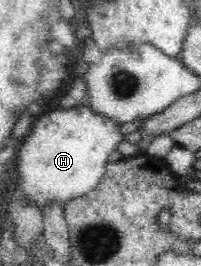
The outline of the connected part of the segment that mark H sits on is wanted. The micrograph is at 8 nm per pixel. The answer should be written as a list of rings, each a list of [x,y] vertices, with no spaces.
[[[87,106],[51,110],[35,122],[31,136],[21,146],[19,160],[17,160],[20,184],[16,190],[19,190],[21,197],[29,205],[35,205],[41,211],[41,216],[47,207],[53,205],[59,205],[63,209],[69,201],[86,195],[101,182],[101,177],[105,174],[105,166],[108,163],[107,158],[121,141],[119,125],[115,125],[111,119],[97,115]]]

